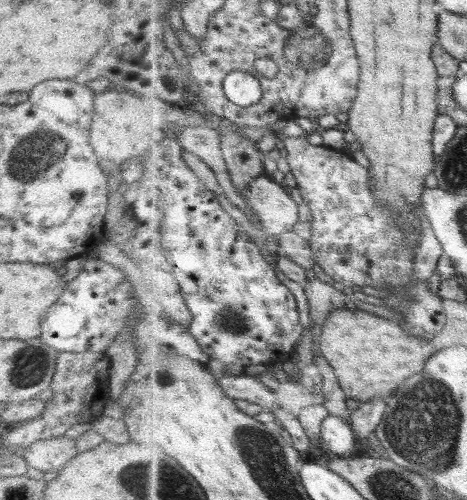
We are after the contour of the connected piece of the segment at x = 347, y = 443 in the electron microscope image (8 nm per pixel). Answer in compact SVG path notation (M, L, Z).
M331 415L324 422L323 446L336 456L349 456L356 454L357 436L353 425L346 419Z

